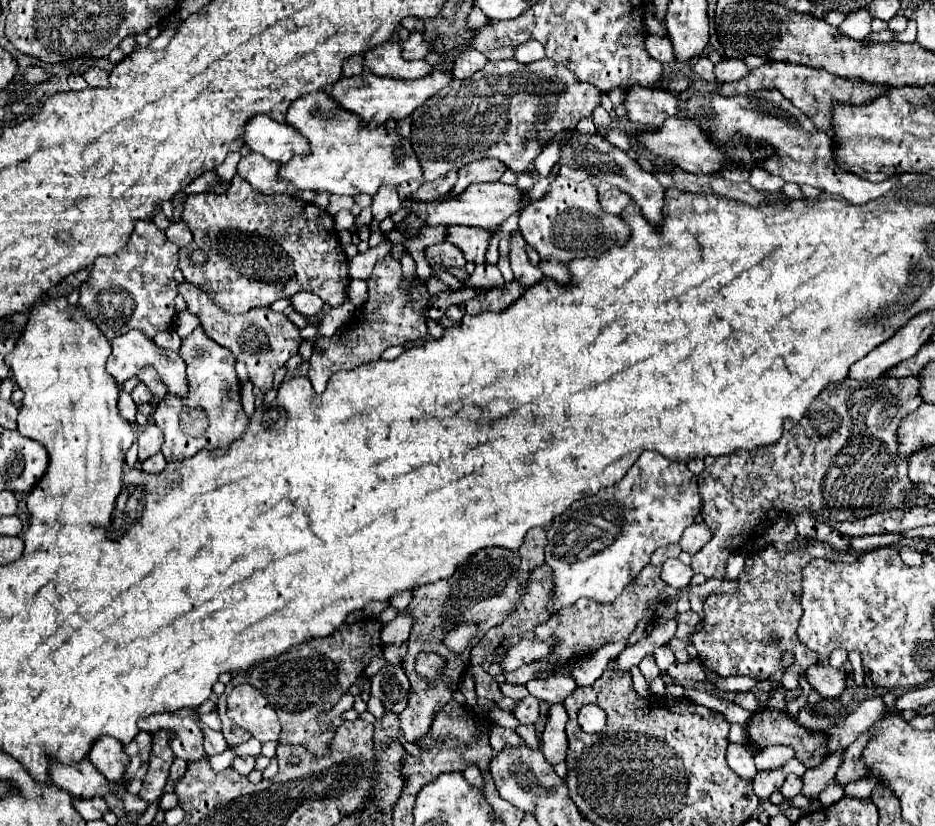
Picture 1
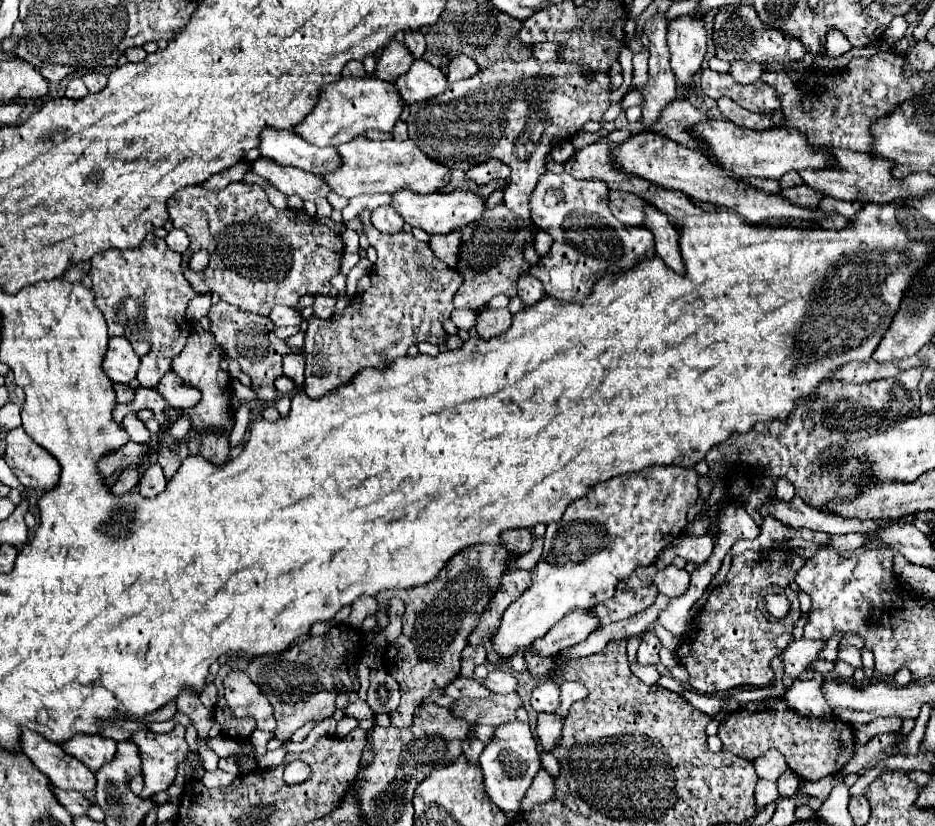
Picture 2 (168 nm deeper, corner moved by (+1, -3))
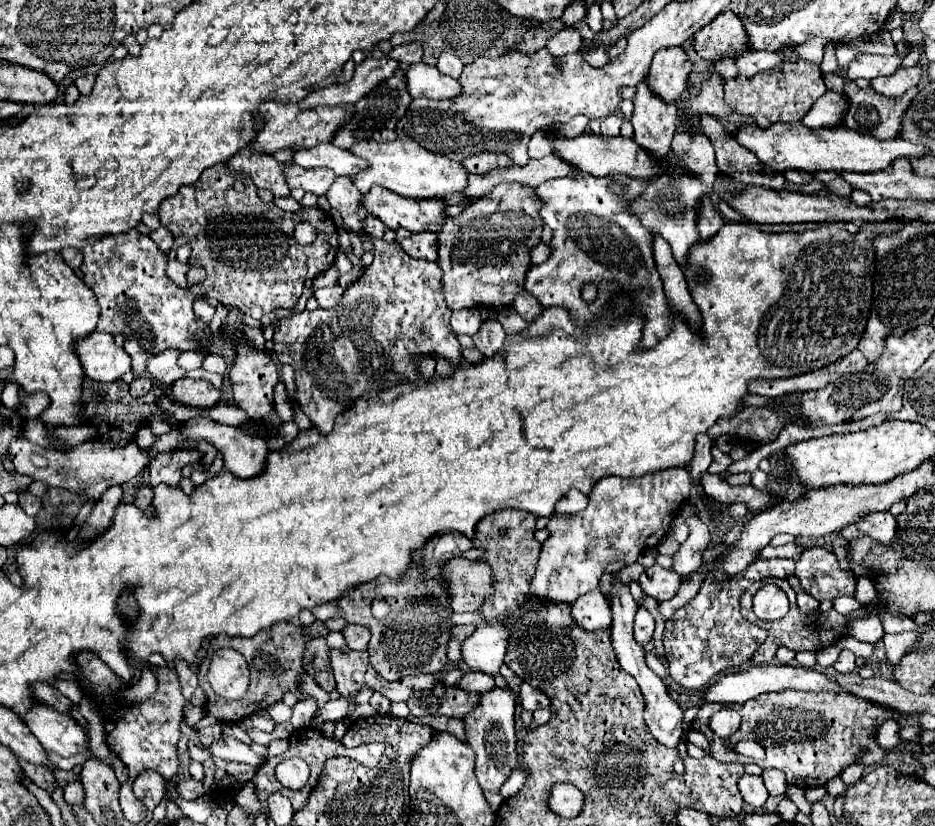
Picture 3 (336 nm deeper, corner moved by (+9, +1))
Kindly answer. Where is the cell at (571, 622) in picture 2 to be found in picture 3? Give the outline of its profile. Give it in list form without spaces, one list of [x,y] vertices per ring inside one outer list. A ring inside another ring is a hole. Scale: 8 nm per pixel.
[[[599,590],[587,592],[575,600],[569,608],[577,626],[587,632],[595,632],[601,628],[611,628],[611,606]]]

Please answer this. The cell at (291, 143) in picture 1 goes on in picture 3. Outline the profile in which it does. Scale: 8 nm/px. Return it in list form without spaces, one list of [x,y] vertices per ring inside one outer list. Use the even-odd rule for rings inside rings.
[[[317,144],[315,148],[297,148],[293,150],[293,162],[301,168],[329,168],[337,176],[353,176],[363,168],[367,168],[365,160],[333,144]]]

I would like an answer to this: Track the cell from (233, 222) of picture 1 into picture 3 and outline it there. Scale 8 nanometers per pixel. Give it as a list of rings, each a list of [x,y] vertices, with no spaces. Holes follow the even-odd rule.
[[[225,164],[207,168],[195,184],[181,186],[177,196],[165,198],[159,206],[161,224],[175,236],[175,244],[169,252],[167,276],[177,286],[199,296],[211,296],[221,304],[237,306],[255,320],[261,320],[263,314],[275,308],[293,308],[301,298],[305,280],[325,272],[339,252],[335,228],[327,218],[321,218],[321,214],[325,212],[319,208],[305,208],[301,214],[279,210],[275,204],[259,200],[257,186],[247,176],[229,172]],[[237,184],[243,184],[243,188],[237,190]],[[303,220],[317,228],[315,242],[307,246],[297,244],[293,238],[295,226]],[[183,242],[191,244],[189,264],[207,270],[205,282],[197,286],[187,284],[185,274],[189,264],[179,264],[175,258],[175,250]]]

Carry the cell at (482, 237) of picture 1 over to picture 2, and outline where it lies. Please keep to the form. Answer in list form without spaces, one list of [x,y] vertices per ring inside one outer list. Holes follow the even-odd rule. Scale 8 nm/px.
[[[451,232],[449,236],[431,236],[429,240],[429,248],[433,250],[433,254],[449,268],[457,266],[459,246],[461,246],[461,234],[457,232]]]

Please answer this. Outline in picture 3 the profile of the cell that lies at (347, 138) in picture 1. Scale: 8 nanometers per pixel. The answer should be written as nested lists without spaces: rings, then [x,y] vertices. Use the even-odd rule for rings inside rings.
[[[357,140],[351,146],[351,152],[359,158],[369,160],[369,166],[361,170],[359,174],[351,176],[355,186],[361,194],[369,192],[371,186],[379,184],[387,190],[393,190],[407,198],[443,198],[447,200],[451,194],[463,192],[467,186],[467,172],[461,166],[461,162],[453,162],[441,154],[433,154],[425,148],[421,148],[413,140],[401,140],[395,142],[377,142],[377,140]]]

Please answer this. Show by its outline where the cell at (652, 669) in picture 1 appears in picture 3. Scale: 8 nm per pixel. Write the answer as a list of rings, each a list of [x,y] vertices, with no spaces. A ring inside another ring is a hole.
[[[639,608],[637,610],[637,616],[635,616],[635,640],[645,646],[651,642],[653,638],[653,628],[655,628],[655,620],[653,616],[645,610],[645,608]]]

